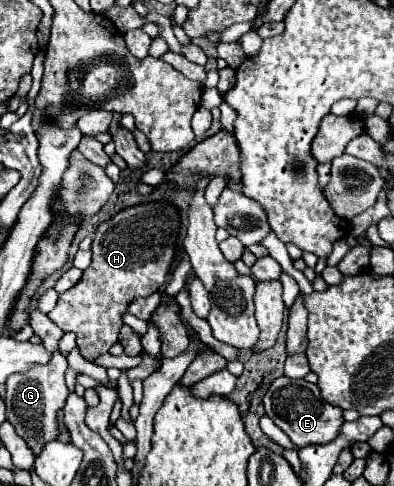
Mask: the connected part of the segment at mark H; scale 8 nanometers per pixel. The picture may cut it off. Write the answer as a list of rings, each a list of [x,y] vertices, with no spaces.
[[[162,202],[122,210],[98,226],[92,242],[92,266],[84,270],[82,280],[72,290],[60,294],[56,308],[50,312],[54,324],[76,334],[80,354],[86,360],[106,354],[118,342],[118,332],[124,324],[122,314],[132,300],[158,292],[166,282],[180,238],[178,228],[178,210]]]

